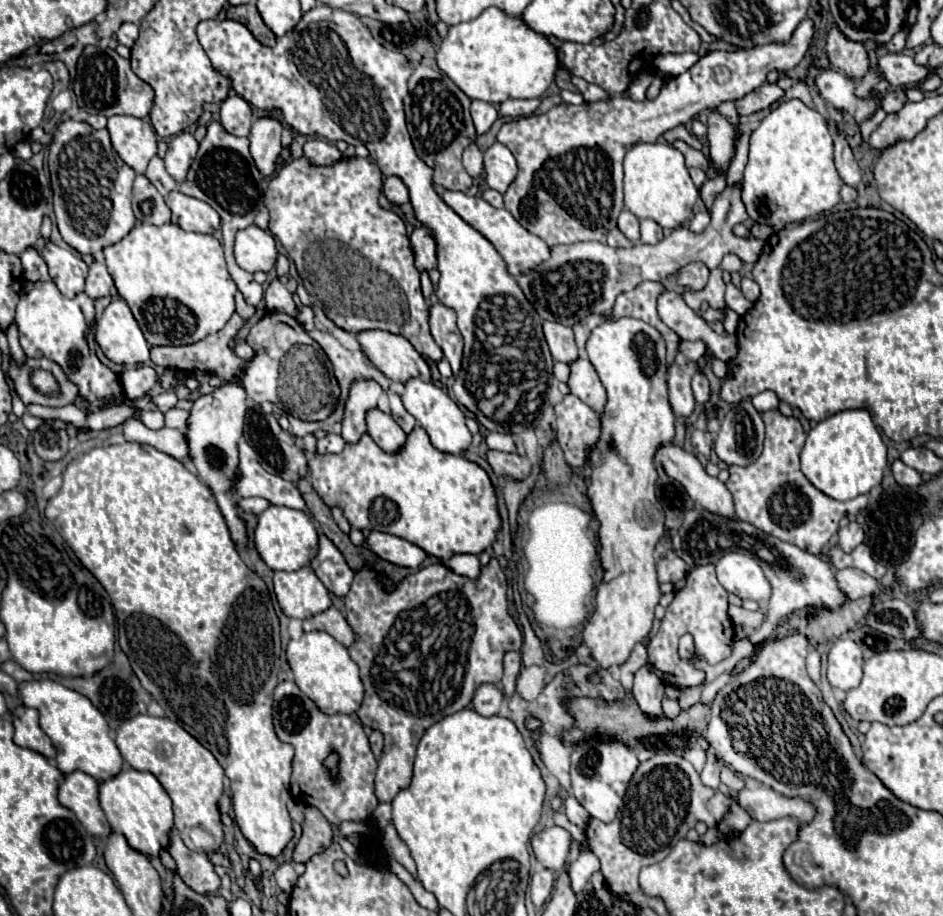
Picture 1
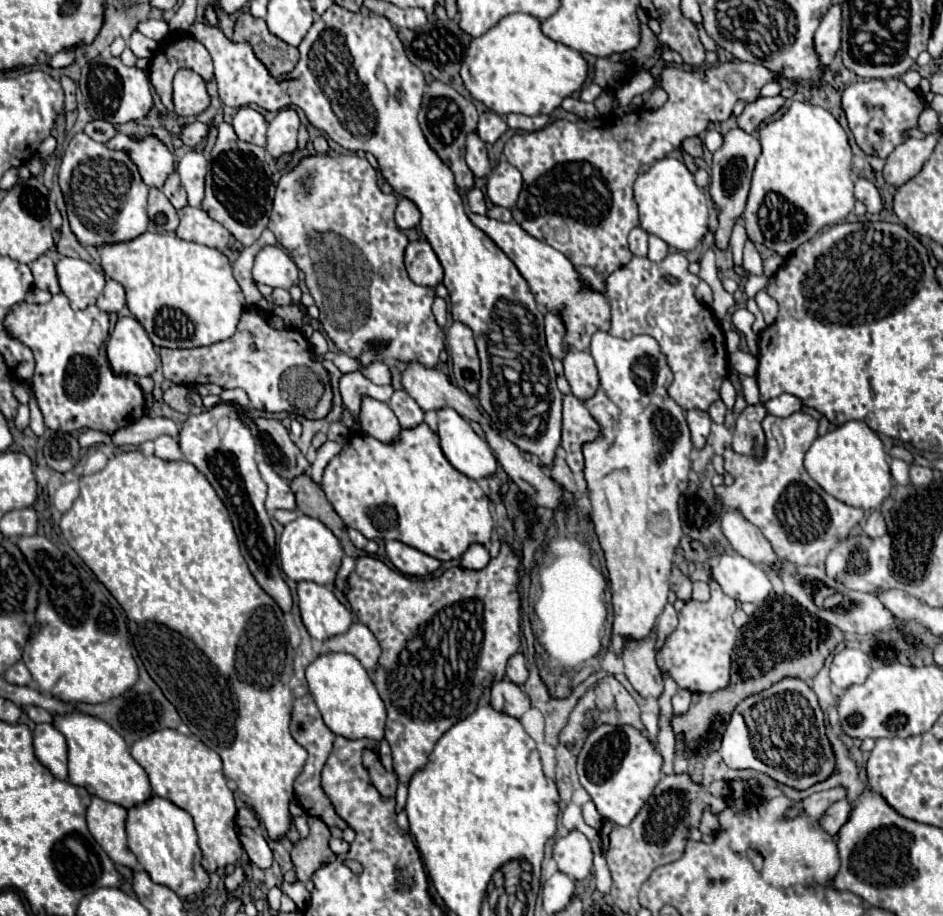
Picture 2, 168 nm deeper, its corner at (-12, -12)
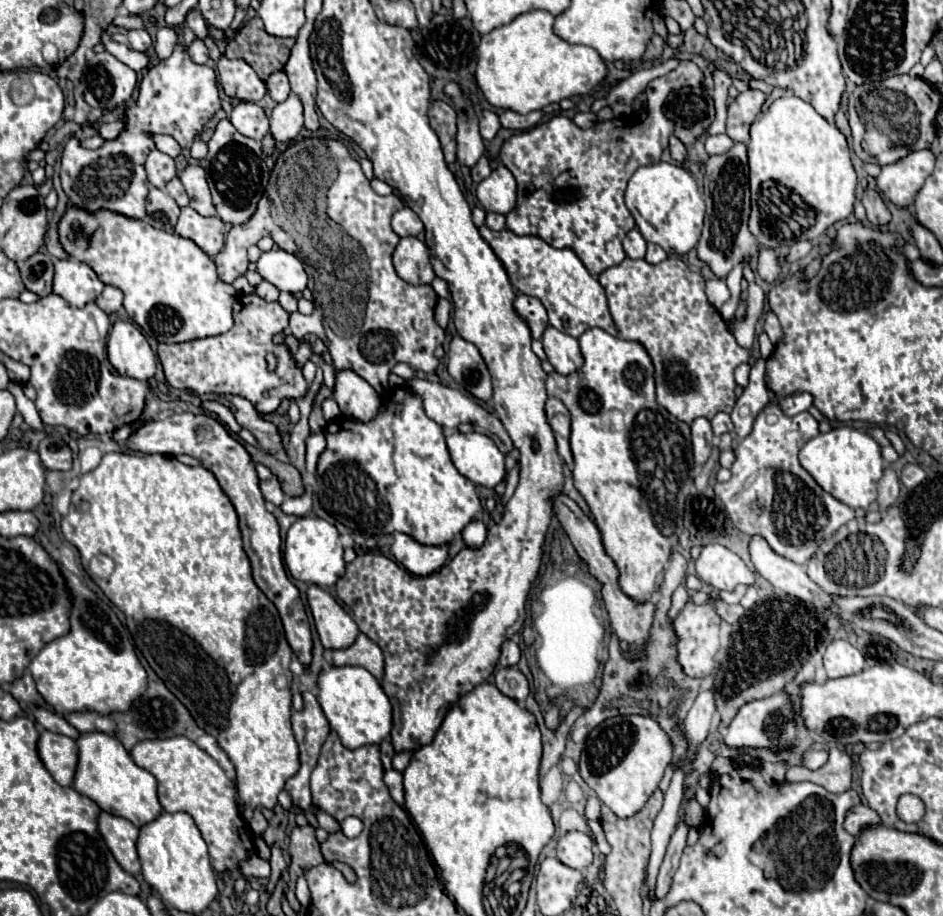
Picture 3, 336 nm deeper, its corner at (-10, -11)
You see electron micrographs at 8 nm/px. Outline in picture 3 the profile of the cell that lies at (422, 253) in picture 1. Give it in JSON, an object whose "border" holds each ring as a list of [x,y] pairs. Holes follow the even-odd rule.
{"border":[[[418,237],[400,239],[392,261],[396,273],[410,285],[428,285],[436,279],[428,247]]]}

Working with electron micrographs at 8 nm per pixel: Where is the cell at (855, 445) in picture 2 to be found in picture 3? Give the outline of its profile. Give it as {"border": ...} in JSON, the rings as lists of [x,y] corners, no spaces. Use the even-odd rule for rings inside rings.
{"border":[[[836,427],[828,433],[820,433],[800,449],[800,463],[824,491],[852,509],[866,509],[878,497],[878,481],[882,479],[884,459],[880,445],[868,433],[854,427]]]}

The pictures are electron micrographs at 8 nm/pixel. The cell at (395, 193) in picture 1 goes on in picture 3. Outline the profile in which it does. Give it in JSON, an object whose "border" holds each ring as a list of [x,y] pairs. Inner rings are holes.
{"border":[[[402,207],[392,217],[392,229],[400,237],[408,237],[408,235],[418,235],[424,229],[424,225],[422,225],[420,217],[410,207]]]}

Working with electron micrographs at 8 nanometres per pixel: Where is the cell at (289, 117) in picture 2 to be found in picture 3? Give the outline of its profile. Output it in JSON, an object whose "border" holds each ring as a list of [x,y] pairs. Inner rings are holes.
{"border":[[[290,93],[290,97],[278,103],[270,115],[270,133],[278,143],[292,143],[302,129],[302,103]]]}

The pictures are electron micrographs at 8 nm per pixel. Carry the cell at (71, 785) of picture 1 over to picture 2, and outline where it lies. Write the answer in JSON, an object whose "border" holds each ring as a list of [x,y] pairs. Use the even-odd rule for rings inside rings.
{"border":[[[92,796],[86,812],[88,828],[94,840],[104,848],[104,852],[122,866],[134,868],[136,856],[130,852],[126,842],[126,810],[118,804],[110,804]]]}

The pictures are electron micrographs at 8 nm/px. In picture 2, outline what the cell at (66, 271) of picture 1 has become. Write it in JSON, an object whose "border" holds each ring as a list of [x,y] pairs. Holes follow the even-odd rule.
{"border":[[[60,258],[56,264],[56,272],[58,272],[58,282],[60,282],[60,290],[62,294],[70,300],[70,306],[74,310],[84,310],[88,304],[94,304],[98,294],[104,288],[104,274],[96,272],[88,262],[84,260],[74,260],[74,258]]]}

